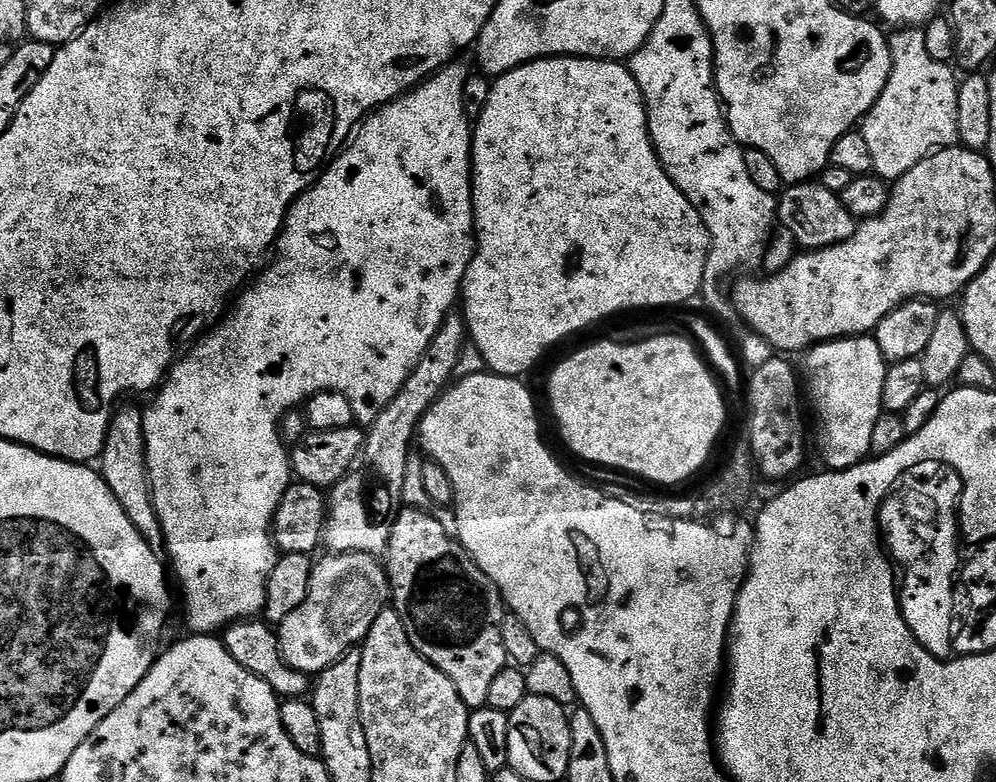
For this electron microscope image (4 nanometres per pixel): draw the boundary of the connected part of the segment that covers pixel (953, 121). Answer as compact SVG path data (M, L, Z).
M916 26L893 31L888 45L892 51L890 78L874 106L862 121L862 133L873 159L872 172L885 182L900 180L914 170L918 162L932 156L942 148L955 148L960 144L958 134L958 76L952 73L951 63L943 64L926 54L926 34Z

